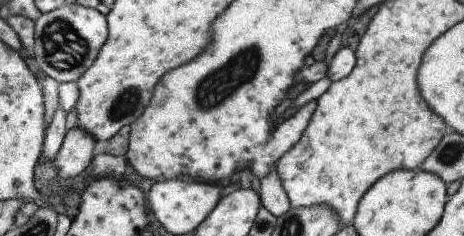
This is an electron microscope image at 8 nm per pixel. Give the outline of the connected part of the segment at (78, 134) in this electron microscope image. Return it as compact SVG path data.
M72 127L65 131L60 148L51 162L56 174L60 178L74 178L86 170L95 155L92 151L94 142L94 136L82 128Z

